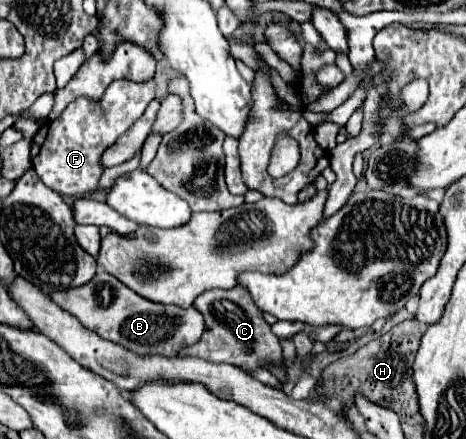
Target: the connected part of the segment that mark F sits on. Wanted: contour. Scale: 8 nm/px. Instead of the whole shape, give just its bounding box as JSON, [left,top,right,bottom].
[31,82,155,196]

